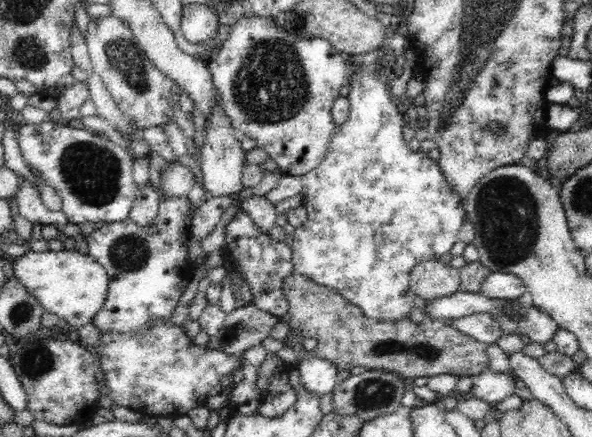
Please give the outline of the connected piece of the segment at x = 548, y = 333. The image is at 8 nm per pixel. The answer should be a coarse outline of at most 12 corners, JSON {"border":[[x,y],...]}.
{"border":[[530,307],[516,319],[520,335],[545,344],[559,326],[549,314]]}

